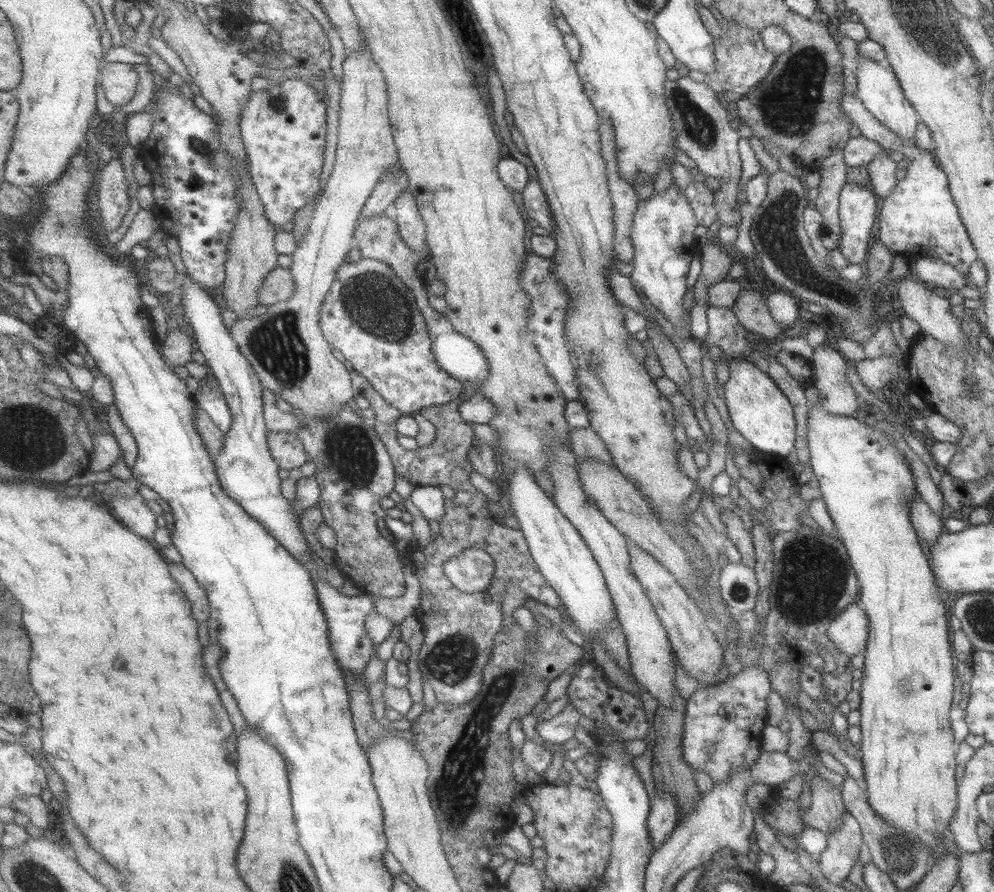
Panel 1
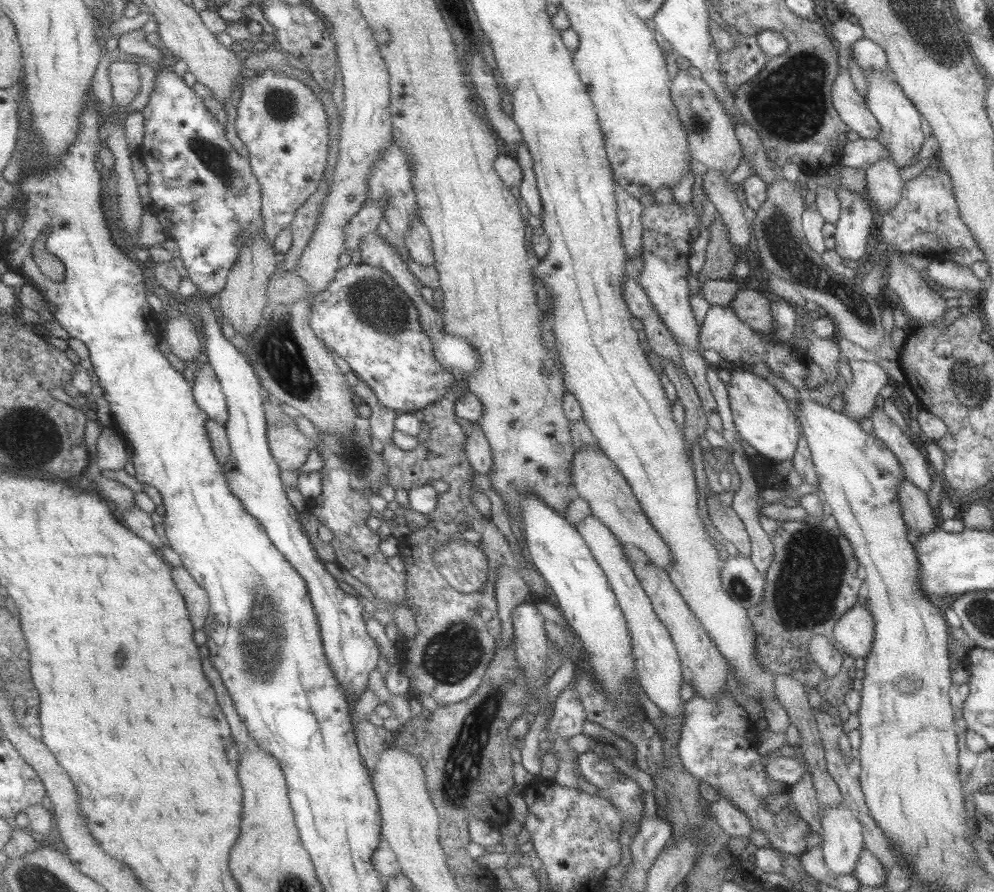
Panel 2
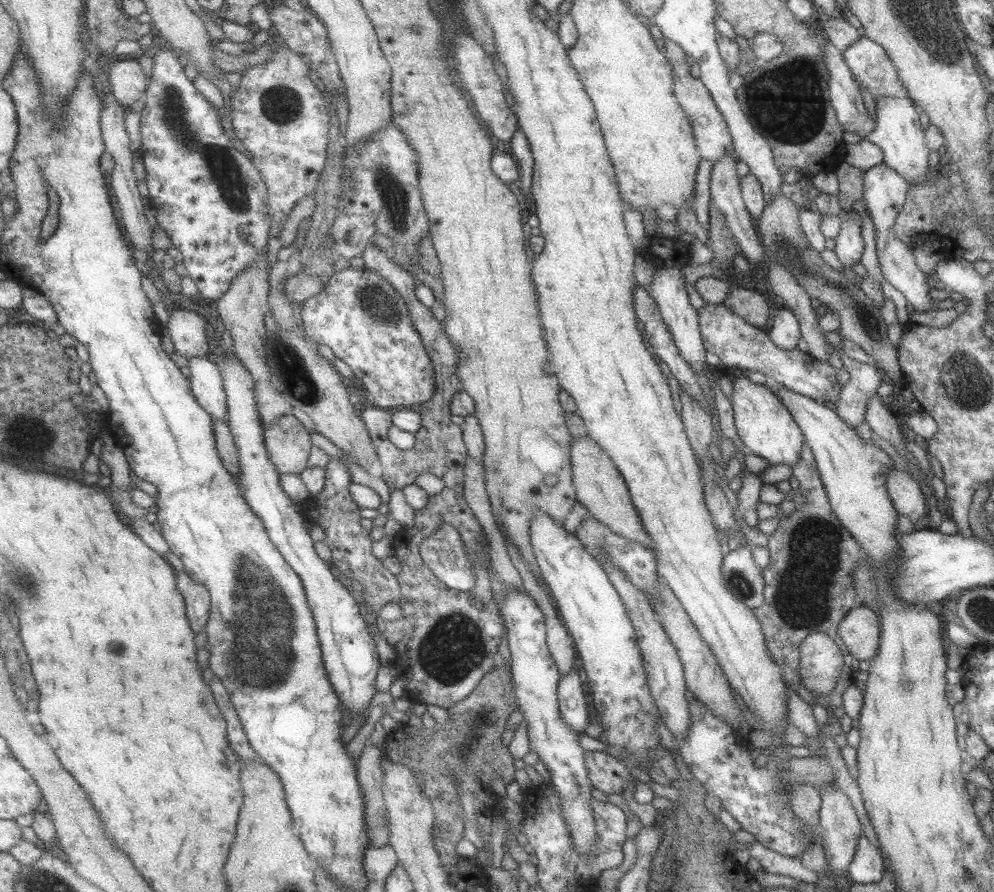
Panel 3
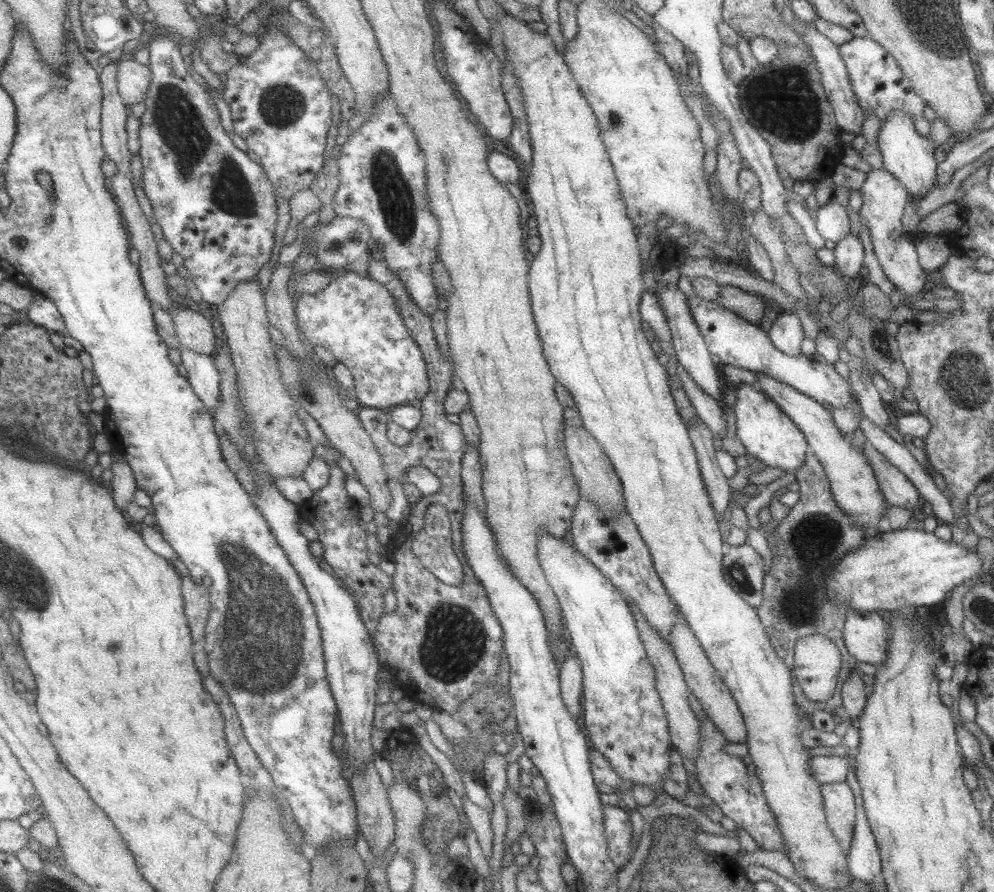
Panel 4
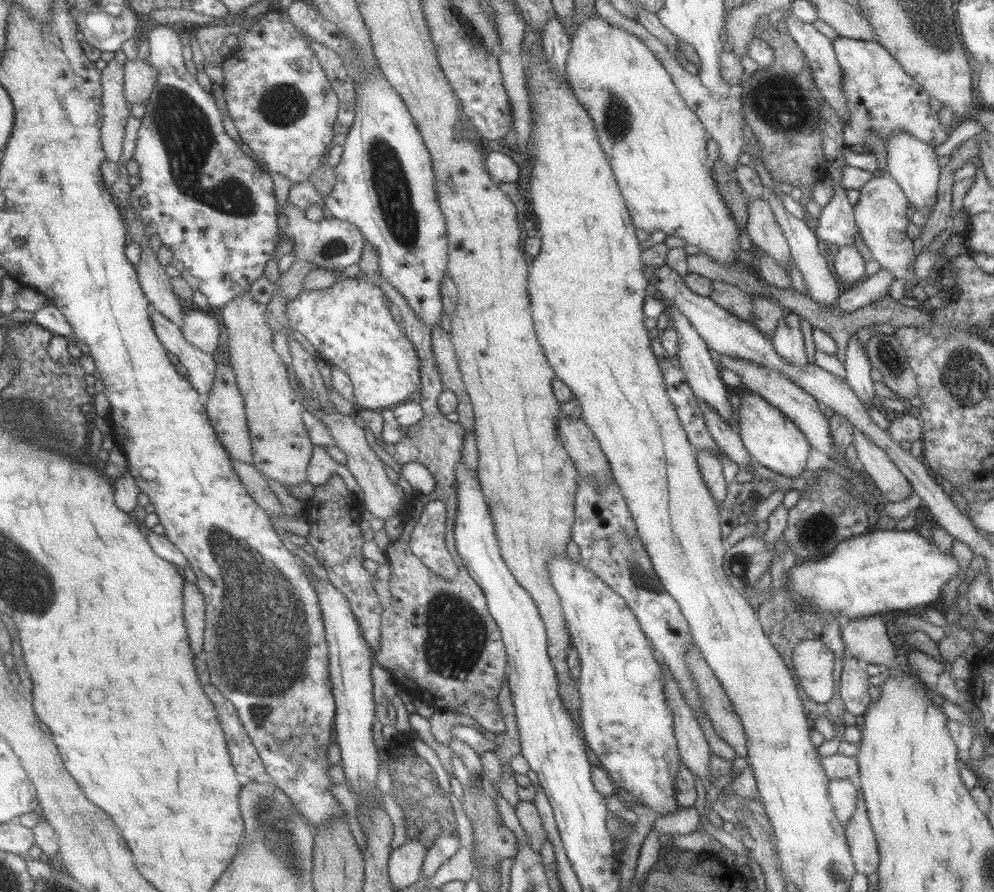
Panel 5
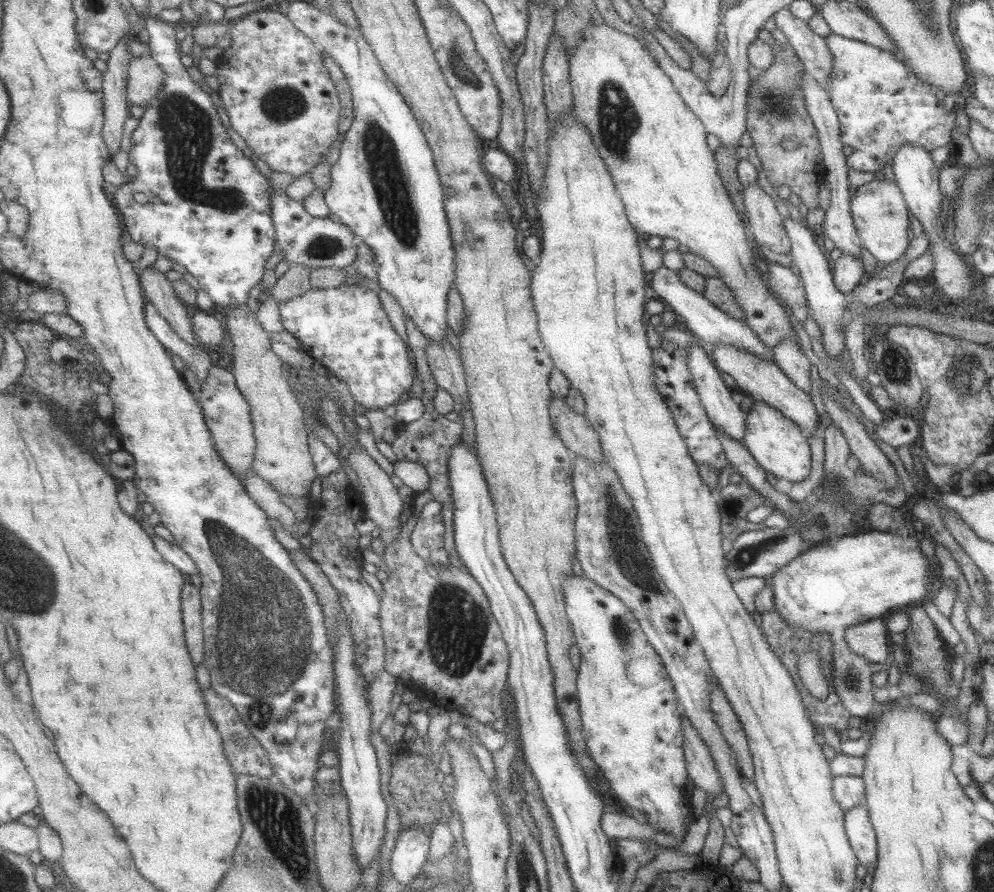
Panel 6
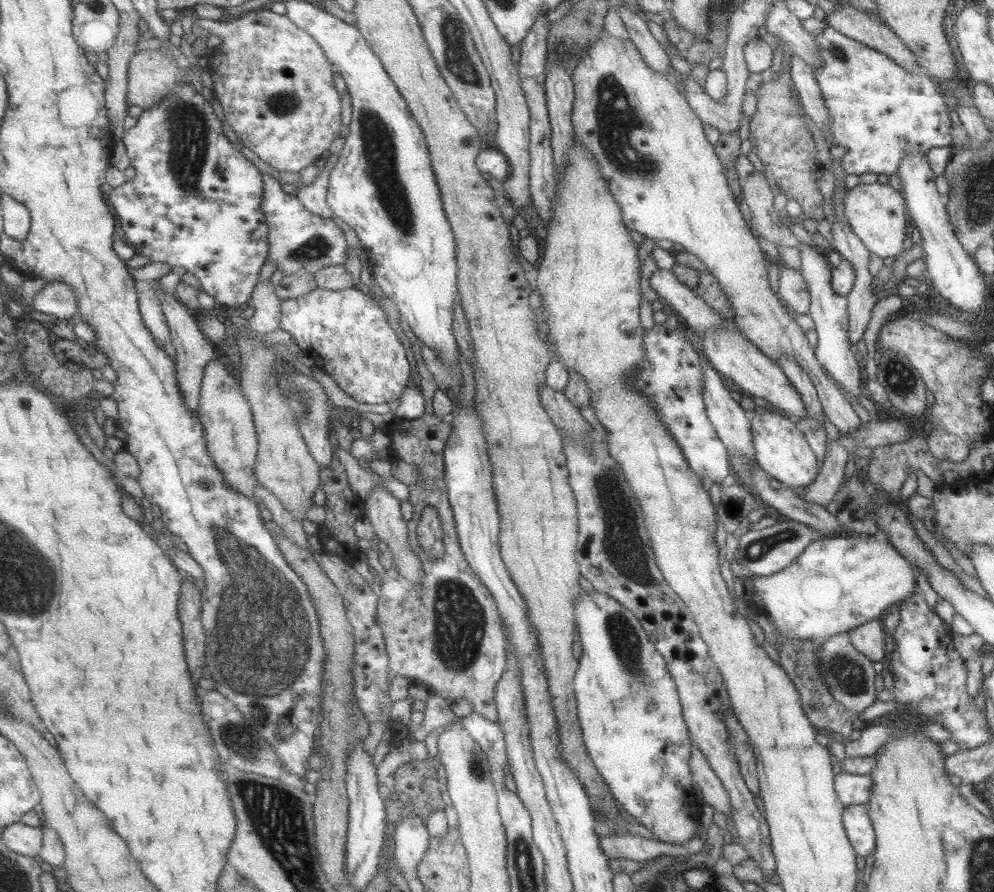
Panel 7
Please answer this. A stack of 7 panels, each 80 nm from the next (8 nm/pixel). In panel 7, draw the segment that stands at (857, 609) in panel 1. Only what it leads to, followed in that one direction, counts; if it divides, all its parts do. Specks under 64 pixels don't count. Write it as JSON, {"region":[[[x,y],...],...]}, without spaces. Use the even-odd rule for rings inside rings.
{"region":[[[872,619],[861,626],[856,626],[847,632],[851,646],[870,661],[877,662],[885,654],[884,630],[881,630],[878,619]]]}

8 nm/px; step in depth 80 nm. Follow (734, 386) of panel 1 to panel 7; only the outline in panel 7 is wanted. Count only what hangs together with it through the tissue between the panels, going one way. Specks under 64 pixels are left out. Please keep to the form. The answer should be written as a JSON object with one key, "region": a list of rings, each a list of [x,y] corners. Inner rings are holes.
{"region":[[[755,408],[750,415],[750,429],[756,464],[759,465],[768,477],[783,482],[785,488],[795,492],[799,486],[807,486],[818,473],[817,458],[803,433],[795,425],[795,420],[781,413]]]}

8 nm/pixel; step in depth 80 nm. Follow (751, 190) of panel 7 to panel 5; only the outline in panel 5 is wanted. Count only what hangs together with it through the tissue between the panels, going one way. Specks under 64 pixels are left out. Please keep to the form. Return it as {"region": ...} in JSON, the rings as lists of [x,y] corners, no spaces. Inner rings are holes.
{"region":[[[764,196],[753,197],[748,200],[746,207],[748,212],[746,230],[752,244],[773,258],[789,275],[787,261],[790,259],[790,250],[768,200]]]}

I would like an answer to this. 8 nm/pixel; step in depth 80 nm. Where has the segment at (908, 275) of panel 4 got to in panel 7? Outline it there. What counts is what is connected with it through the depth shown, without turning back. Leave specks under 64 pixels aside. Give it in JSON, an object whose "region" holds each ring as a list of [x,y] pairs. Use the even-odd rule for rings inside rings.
{"region":[[[858,183],[848,188],[844,194],[844,215],[853,234],[865,245],[869,252],[879,258],[897,256],[905,240],[905,209],[903,197],[888,183]]]}

